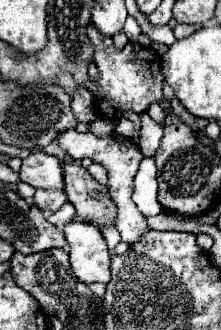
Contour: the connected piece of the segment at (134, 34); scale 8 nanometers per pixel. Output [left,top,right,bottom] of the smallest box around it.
[123,16,142,42]

